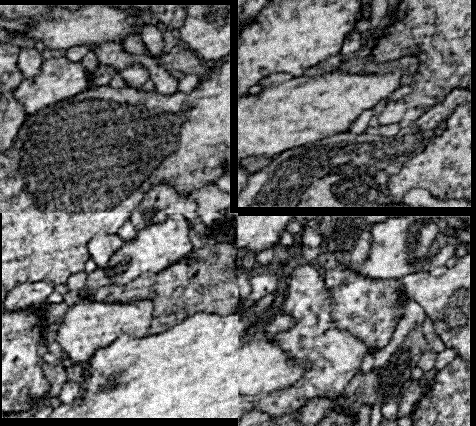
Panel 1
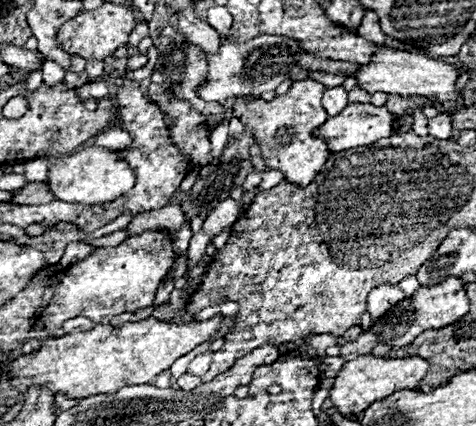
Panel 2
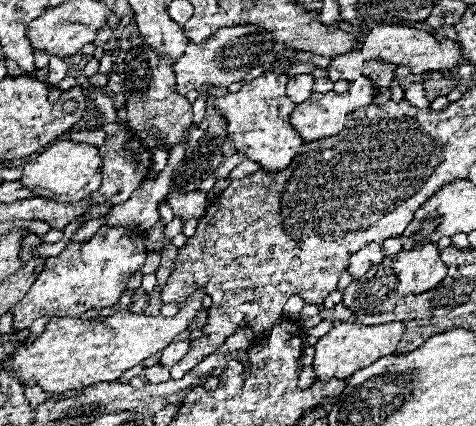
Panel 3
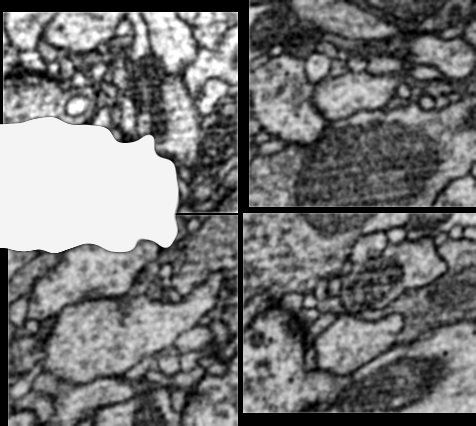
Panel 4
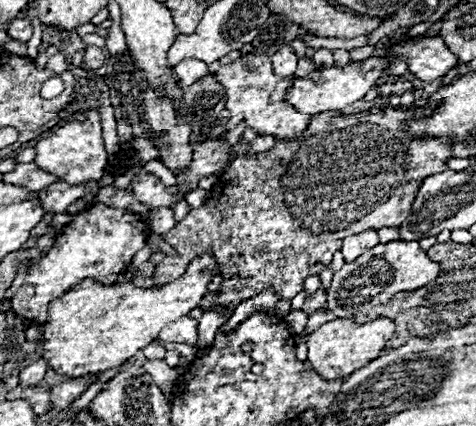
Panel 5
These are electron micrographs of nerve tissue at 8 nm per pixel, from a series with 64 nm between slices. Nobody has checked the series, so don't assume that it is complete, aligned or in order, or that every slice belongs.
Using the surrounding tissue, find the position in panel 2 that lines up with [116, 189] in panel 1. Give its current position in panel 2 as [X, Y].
[409, 238]

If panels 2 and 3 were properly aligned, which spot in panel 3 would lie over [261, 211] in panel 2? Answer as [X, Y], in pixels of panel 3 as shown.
[227, 205]

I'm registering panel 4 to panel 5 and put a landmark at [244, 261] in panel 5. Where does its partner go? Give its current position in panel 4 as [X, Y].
[255, 254]

